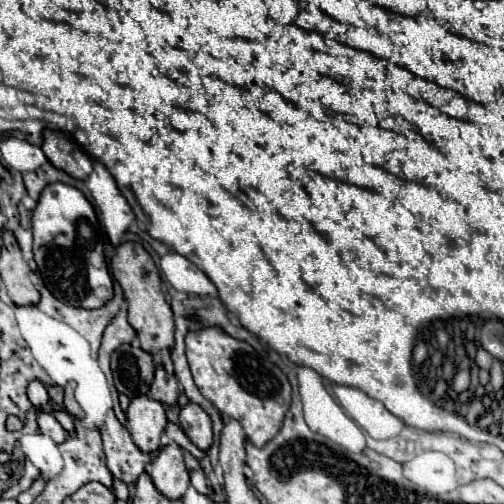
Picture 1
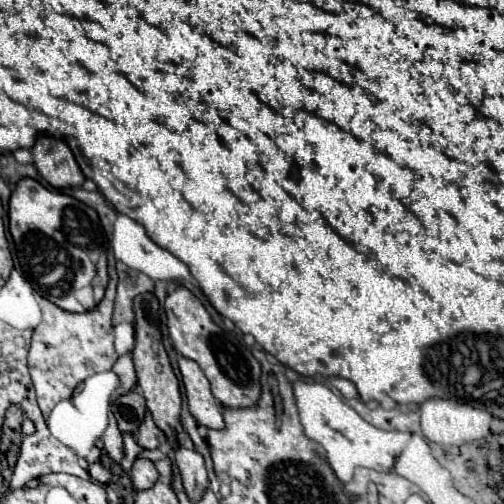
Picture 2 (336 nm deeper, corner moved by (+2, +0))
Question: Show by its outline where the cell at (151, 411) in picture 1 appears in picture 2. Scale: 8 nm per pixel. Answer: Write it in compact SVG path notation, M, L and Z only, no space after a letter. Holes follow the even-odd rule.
M137 458L131 470L131 482L137 490L147 490L151 488L155 482L159 480L159 474L153 466L153 462L145 460L145 458Z

